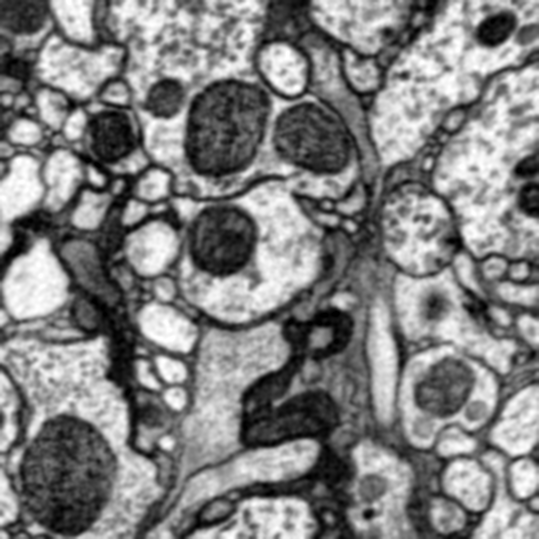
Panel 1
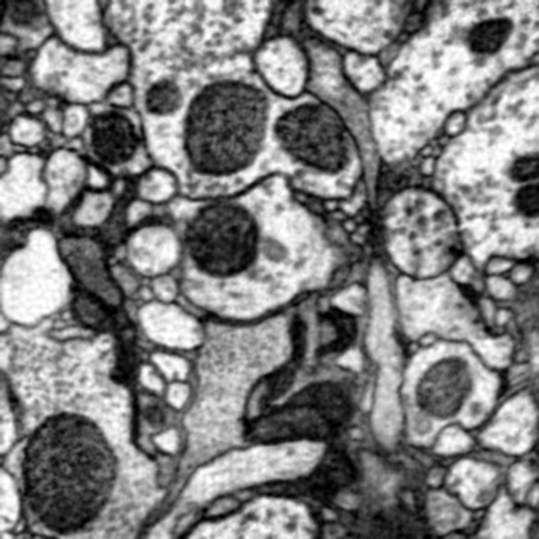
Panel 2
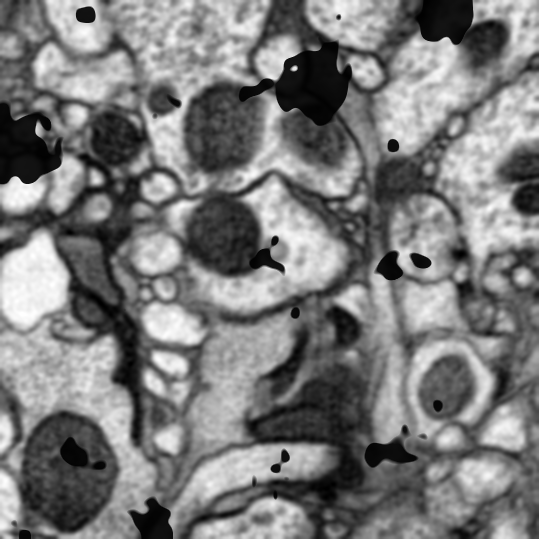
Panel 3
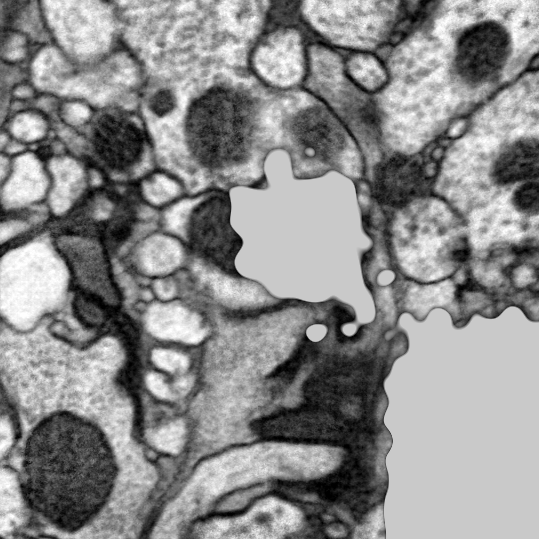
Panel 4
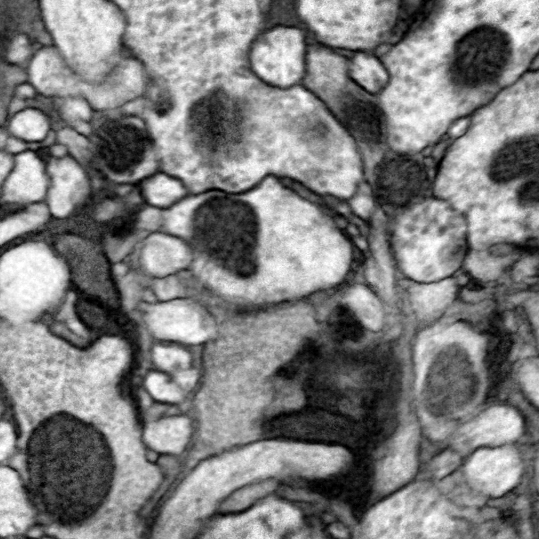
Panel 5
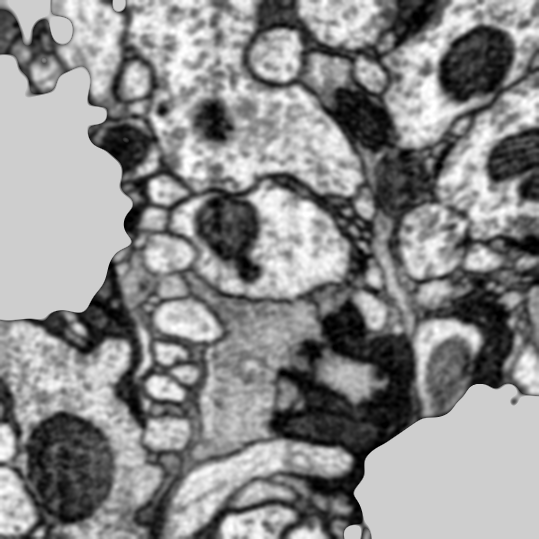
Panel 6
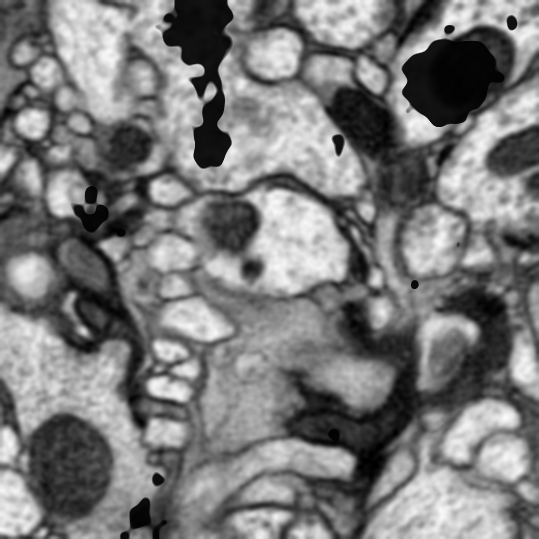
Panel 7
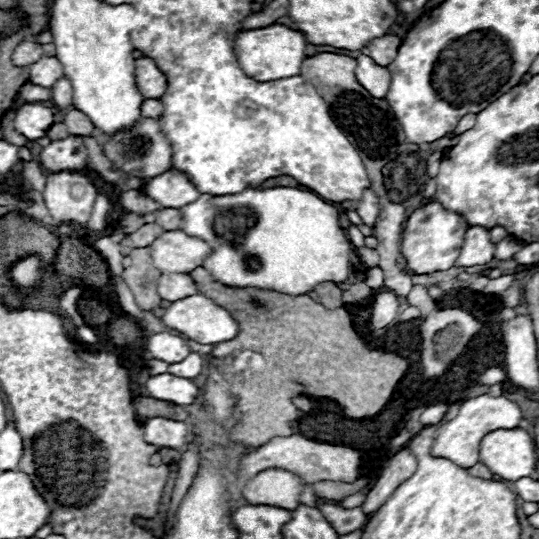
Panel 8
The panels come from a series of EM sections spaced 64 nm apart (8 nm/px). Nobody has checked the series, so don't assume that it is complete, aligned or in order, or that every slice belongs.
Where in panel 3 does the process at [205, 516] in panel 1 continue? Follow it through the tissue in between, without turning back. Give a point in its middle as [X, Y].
[231, 503]

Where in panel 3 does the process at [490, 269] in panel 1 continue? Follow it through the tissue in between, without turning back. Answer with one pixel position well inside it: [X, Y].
[503, 262]

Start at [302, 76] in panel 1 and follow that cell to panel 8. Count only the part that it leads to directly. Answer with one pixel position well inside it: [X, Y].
[273, 53]

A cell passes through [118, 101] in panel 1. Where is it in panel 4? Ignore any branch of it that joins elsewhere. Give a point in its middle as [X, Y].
[131, 104]

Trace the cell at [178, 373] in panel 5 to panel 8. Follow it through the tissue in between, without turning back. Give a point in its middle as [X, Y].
[193, 365]

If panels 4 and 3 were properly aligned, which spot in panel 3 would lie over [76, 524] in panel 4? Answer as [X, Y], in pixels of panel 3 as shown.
[76, 524]

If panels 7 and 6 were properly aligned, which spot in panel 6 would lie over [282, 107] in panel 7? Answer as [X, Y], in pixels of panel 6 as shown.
[282, 107]

